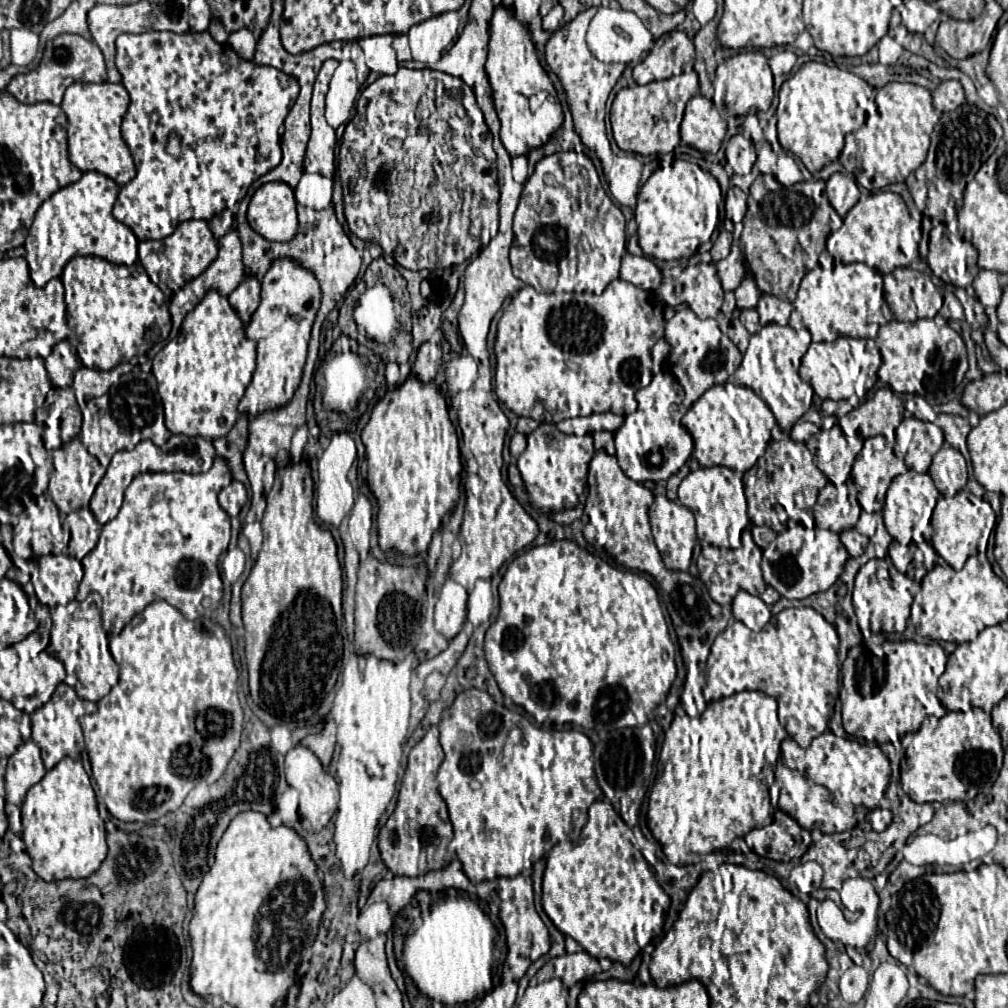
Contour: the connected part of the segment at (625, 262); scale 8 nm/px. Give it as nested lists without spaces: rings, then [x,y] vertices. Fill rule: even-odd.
[[[627,253],[621,259],[619,279],[633,283],[635,287],[641,287],[645,291],[657,291],[661,285],[661,271],[657,269],[657,265],[651,259]]]

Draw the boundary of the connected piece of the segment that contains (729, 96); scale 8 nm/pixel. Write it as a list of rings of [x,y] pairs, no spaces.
[[[743,51],[721,63],[717,67],[713,86],[714,94],[710,100],[727,123],[727,129],[738,129],[749,113],[767,111],[775,95],[773,75],[767,65],[767,57],[761,51]]]

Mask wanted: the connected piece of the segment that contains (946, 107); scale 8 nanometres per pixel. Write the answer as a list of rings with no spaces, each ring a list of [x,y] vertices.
[[[943,81],[933,91],[933,107],[941,113],[955,111],[959,105],[965,103],[965,93],[959,81]]]

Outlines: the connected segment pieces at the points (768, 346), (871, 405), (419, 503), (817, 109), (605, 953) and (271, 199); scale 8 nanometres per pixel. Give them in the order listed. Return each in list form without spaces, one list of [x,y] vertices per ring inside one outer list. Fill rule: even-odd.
[[[769,323],[761,331],[751,335],[743,361],[733,373],[733,381],[737,385],[745,385],[753,389],[755,395],[767,403],[783,433],[789,433],[795,421],[801,419],[801,415],[812,405],[813,388],[809,383],[801,381],[797,373],[801,365],[801,357],[805,355],[809,343],[811,343],[811,335],[805,329],[795,331],[789,325],[781,327],[777,323]]]
[[[879,389],[871,399],[853,409],[847,417],[839,419],[839,425],[849,439],[855,435],[867,439],[883,435],[891,445],[895,443],[895,429],[903,421],[903,401],[891,389]]]
[[[411,375],[403,385],[387,391],[387,395],[373,407],[371,419],[365,425],[361,439],[367,449],[367,483],[377,499],[379,547],[383,551],[397,549],[409,557],[425,553],[433,533],[441,527],[443,517],[457,505],[463,471],[459,457],[459,439],[449,419],[445,397],[435,387],[435,381],[423,385],[415,375]]]
[[[805,63],[781,85],[779,91],[776,110],[779,143],[783,149],[795,153],[803,165],[815,173],[839,157],[845,135],[865,123],[867,111],[863,107],[873,99],[875,89],[854,73],[825,63]]]
[[[595,801],[589,807],[589,817],[581,835],[571,841],[571,845],[557,845],[547,855],[547,865],[543,873],[543,911],[553,921],[553,925],[571,935],[589,955],[597,959],[611,959],[629,965],[638,953],[646,947],[655,935],[661,935],[665,913],[671,905],[667,893],[659,887],[657,877],[645,857],[633,847],[633,831],[613,809],[609,801]]]
[[[267,183],[255,191],[247,219],[267,241],[291,241],[297,233],[297,205],[287,183]]]

